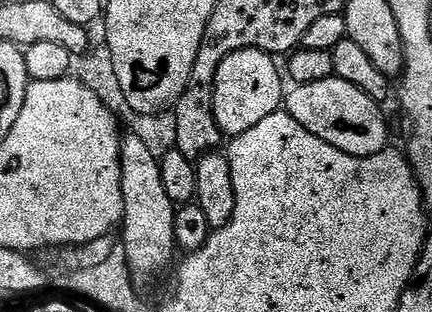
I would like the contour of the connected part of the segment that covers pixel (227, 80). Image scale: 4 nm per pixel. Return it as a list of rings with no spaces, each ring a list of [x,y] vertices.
[[[235,49],[218,58],[215,78],[209,89],[209,112],[220,134],[238,137],[273,111],[275,101],[275,65],[272,54],[256,49]]]

